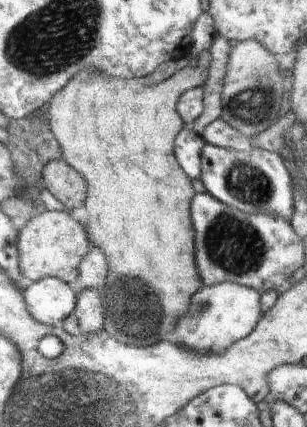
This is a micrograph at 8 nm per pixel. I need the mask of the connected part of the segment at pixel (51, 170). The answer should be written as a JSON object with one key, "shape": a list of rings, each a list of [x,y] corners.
{"shape":[[[62,158],[49,162],[42,171],[42,184],[67,211],[78,210],[85,204],[87,186],[85,180]]]}

